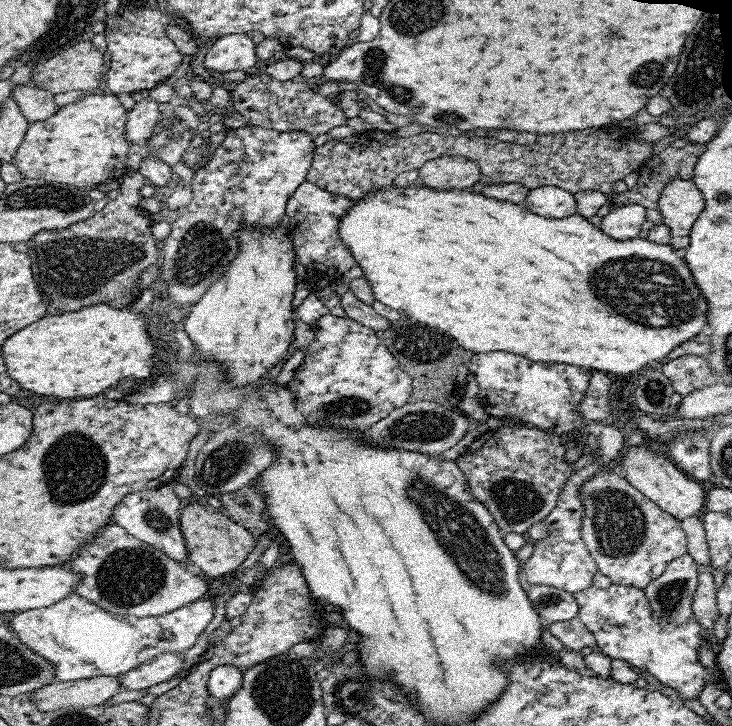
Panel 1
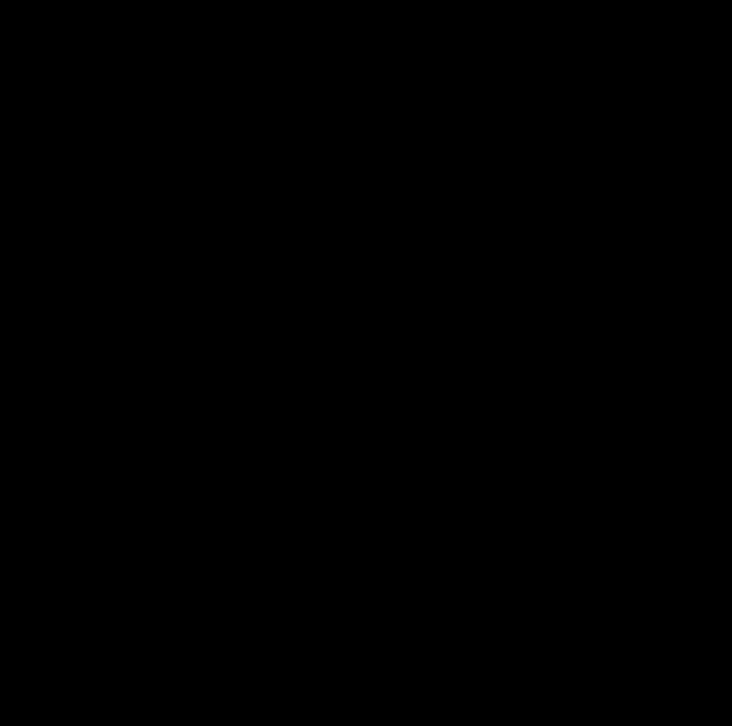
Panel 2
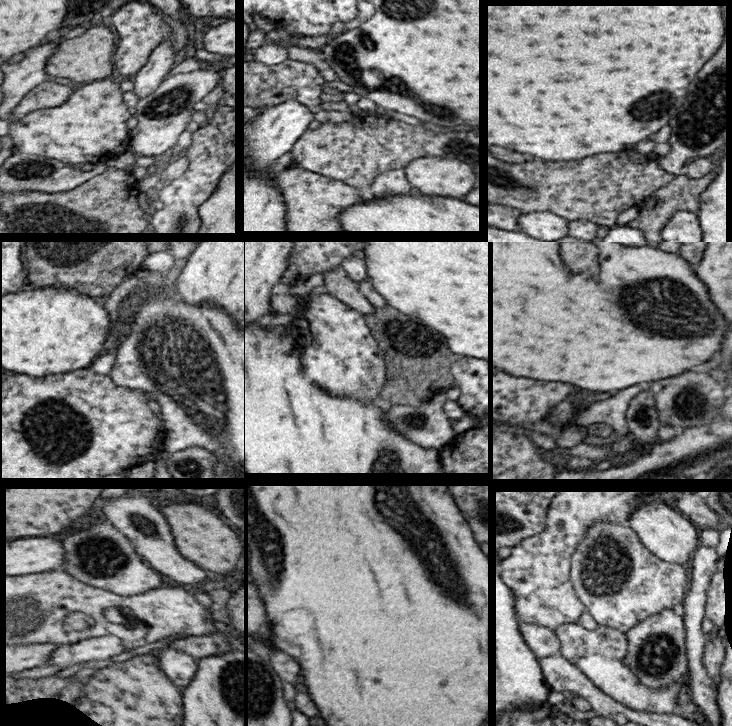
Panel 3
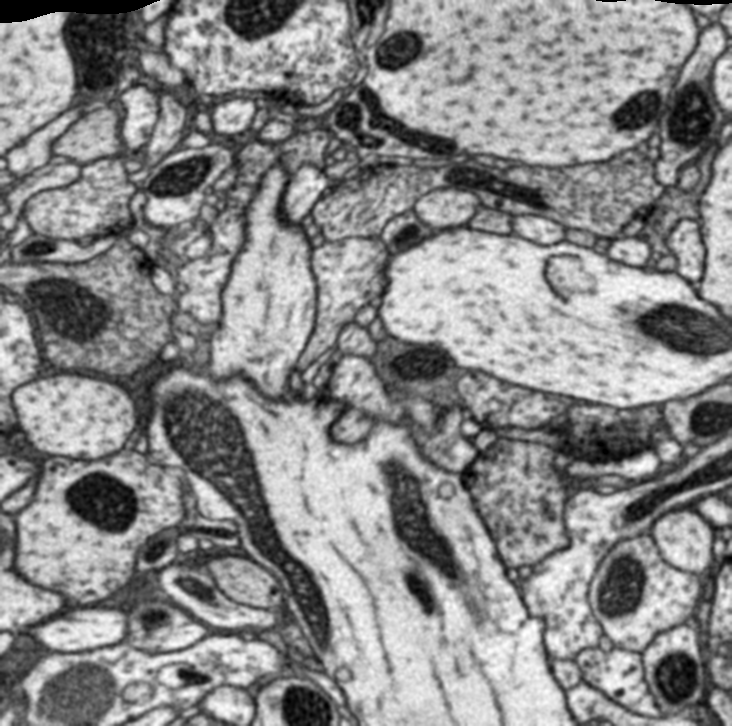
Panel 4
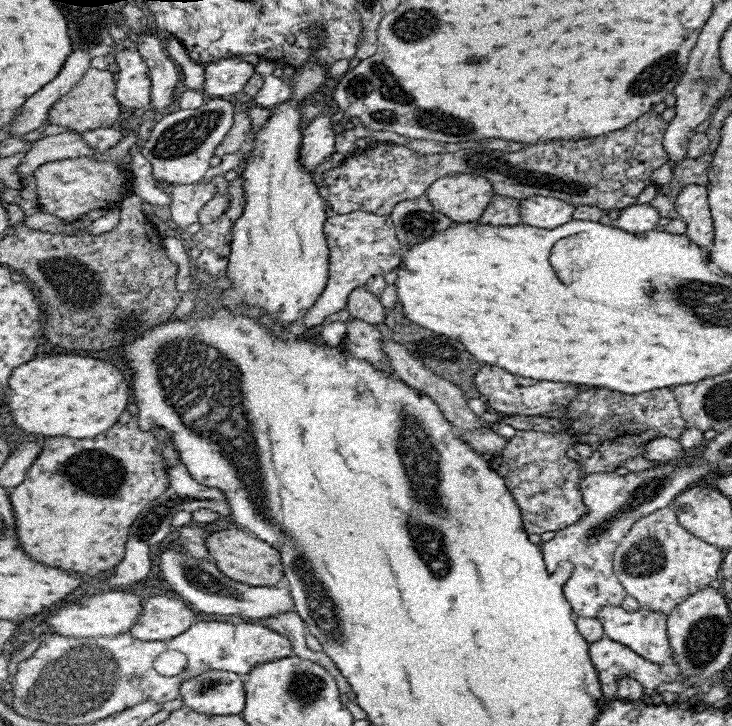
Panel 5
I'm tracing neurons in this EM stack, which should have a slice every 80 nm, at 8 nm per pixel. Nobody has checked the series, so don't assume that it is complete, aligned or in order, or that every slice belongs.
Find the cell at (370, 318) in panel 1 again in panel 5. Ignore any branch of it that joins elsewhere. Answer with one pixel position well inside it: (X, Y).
(361, 304)

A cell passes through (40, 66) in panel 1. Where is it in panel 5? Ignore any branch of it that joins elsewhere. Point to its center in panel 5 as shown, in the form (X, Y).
(92, 105)

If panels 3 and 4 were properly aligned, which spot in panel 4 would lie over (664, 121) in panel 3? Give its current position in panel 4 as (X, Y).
(651, 127)

